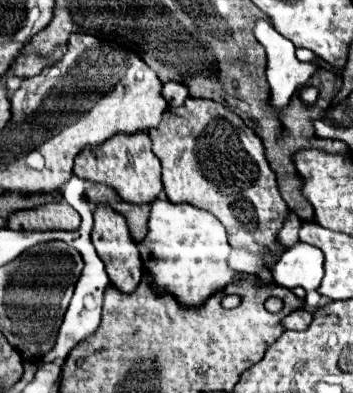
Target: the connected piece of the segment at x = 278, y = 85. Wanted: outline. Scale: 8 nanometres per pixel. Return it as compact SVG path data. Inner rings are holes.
M257 18L253 34L267 52L267 80L269 80L269 88L271 88L271 106L277 112L281 112L281 110L289 108L291 98L299 92L299 88L303 88L307 84L307 80L317 70L317 66L313 62L299 62L297 56L293 54L291 40L279 36L279 32L273 28L273 24L269 24L265 18Z

